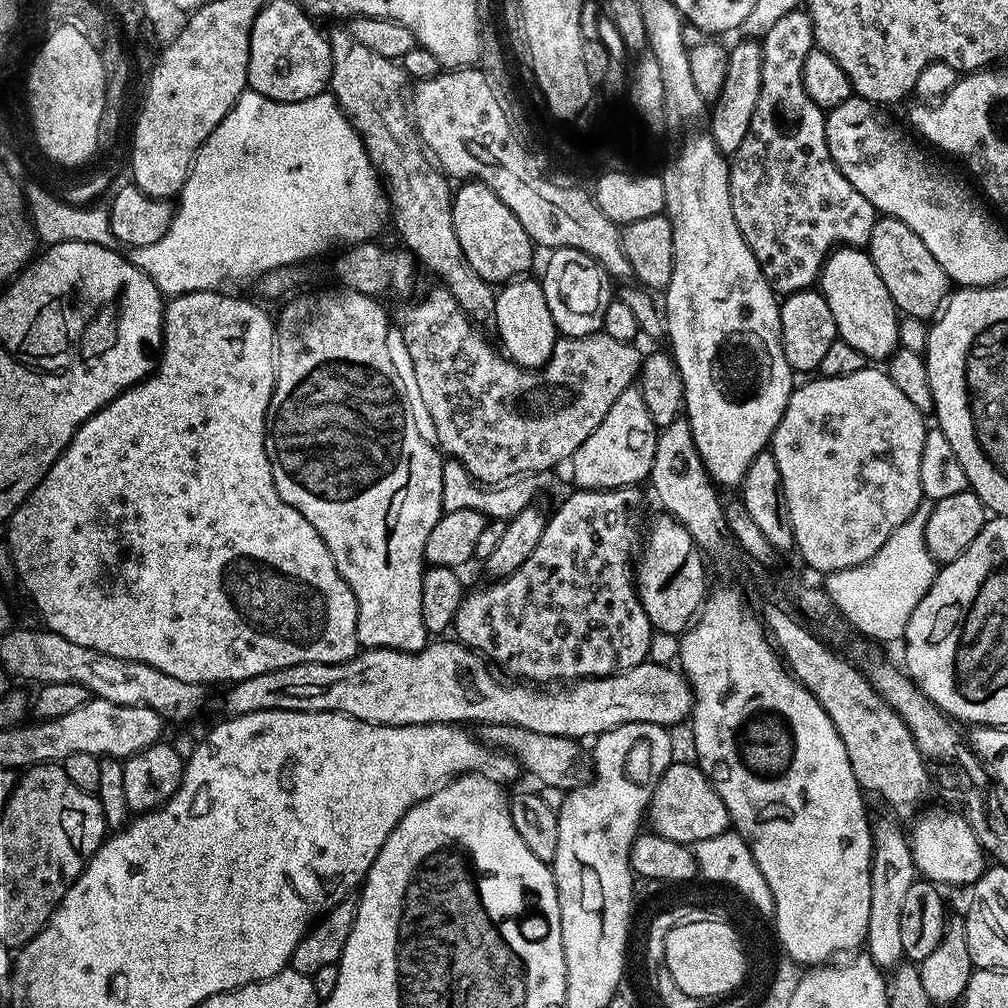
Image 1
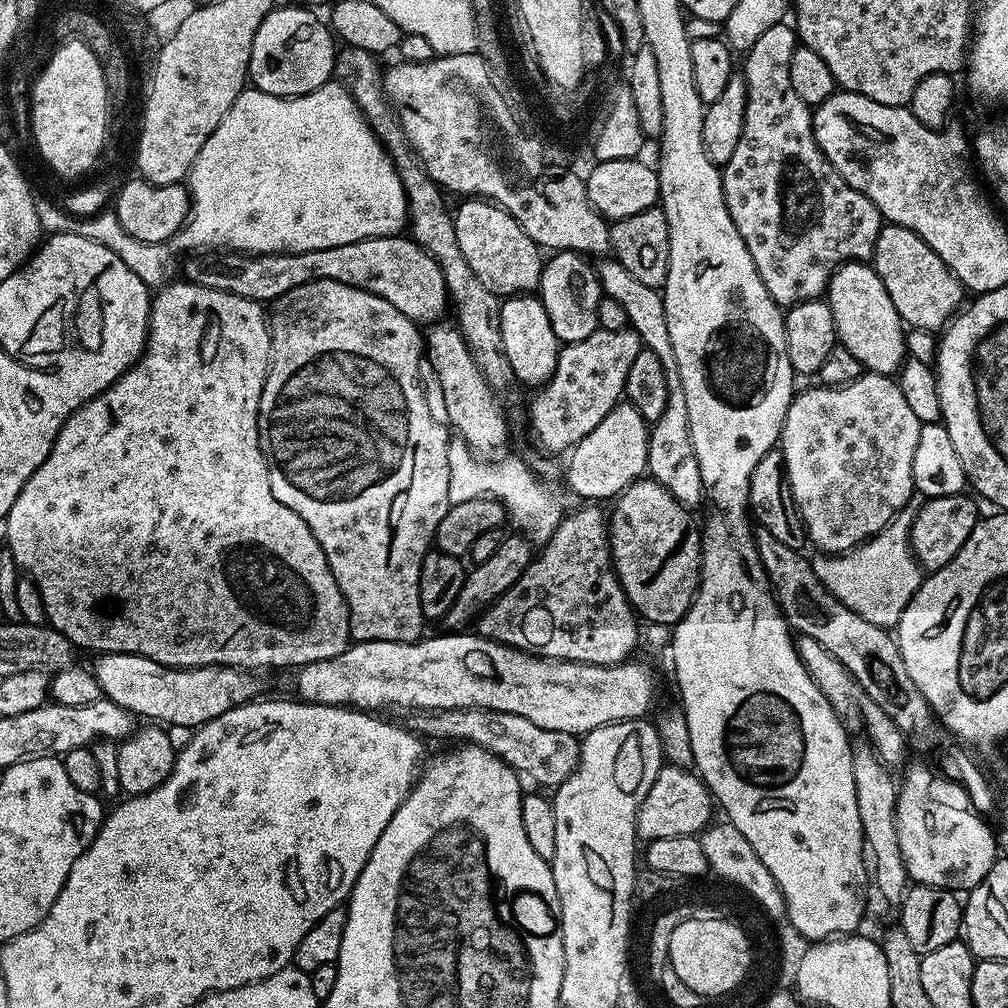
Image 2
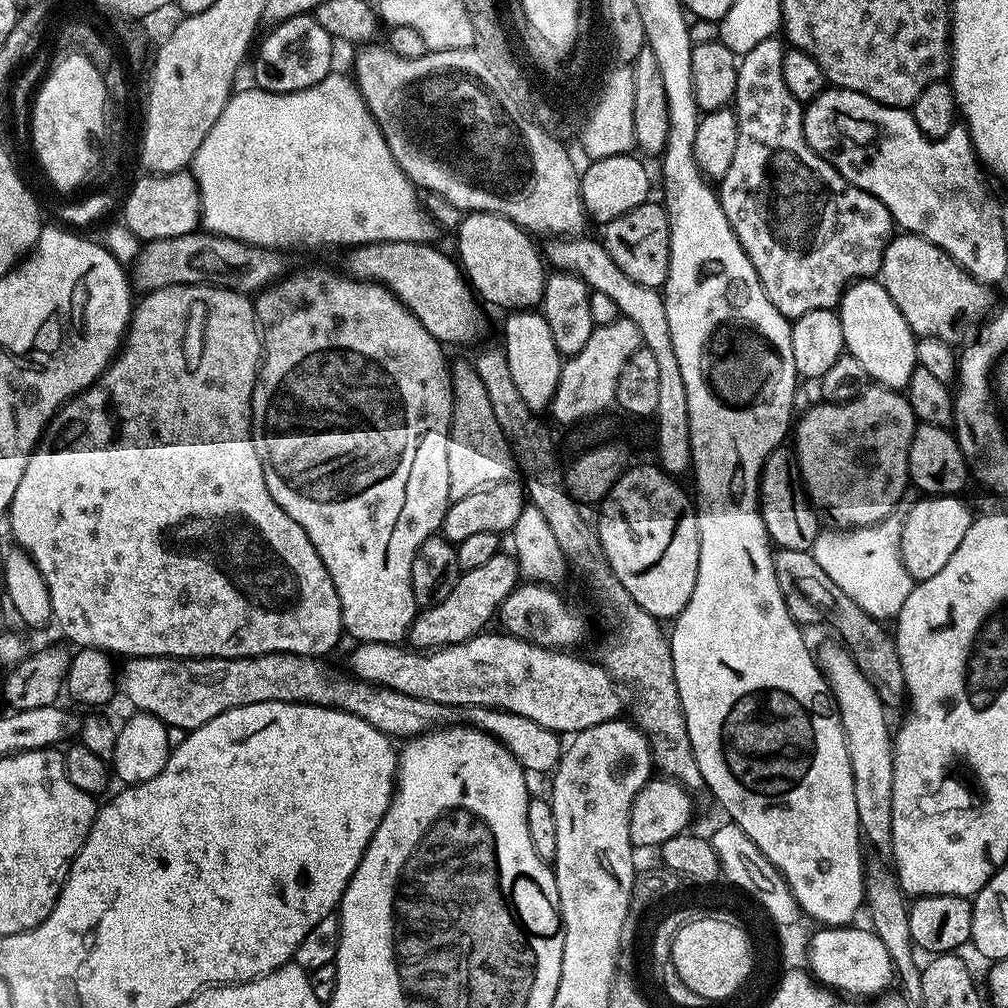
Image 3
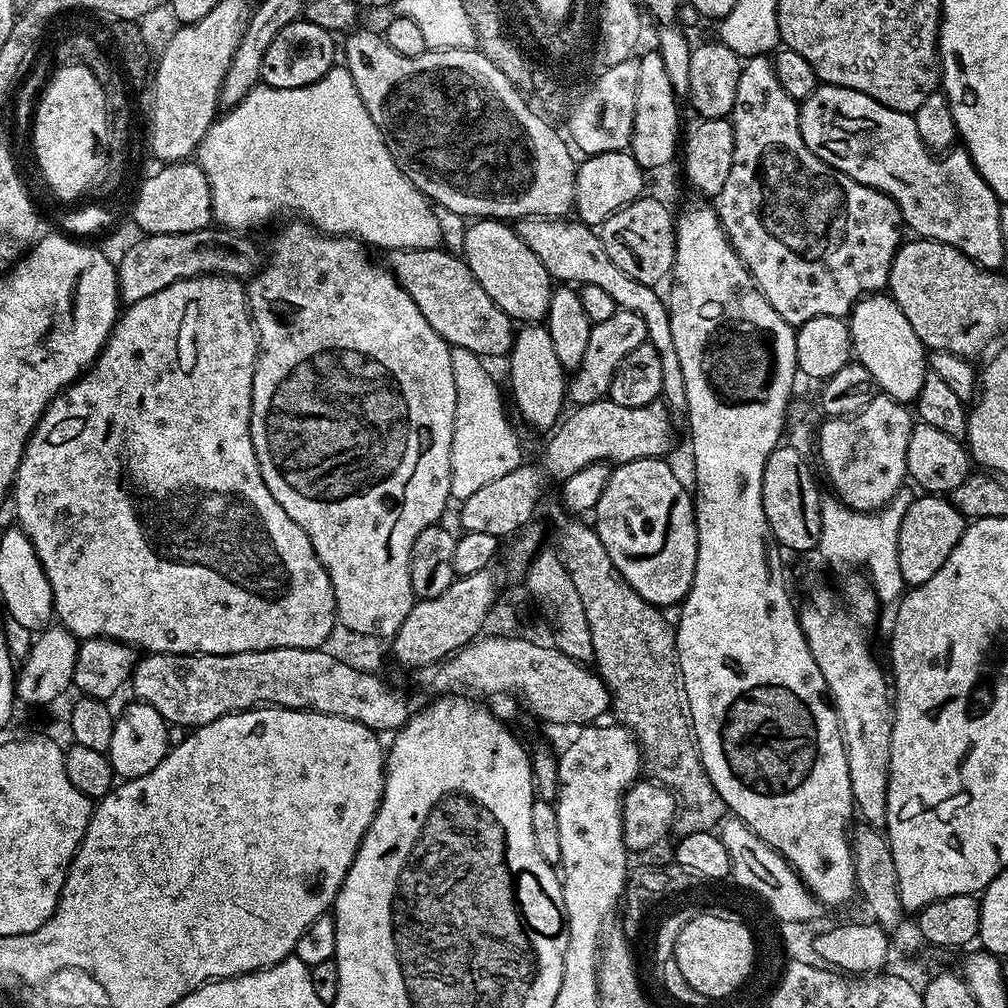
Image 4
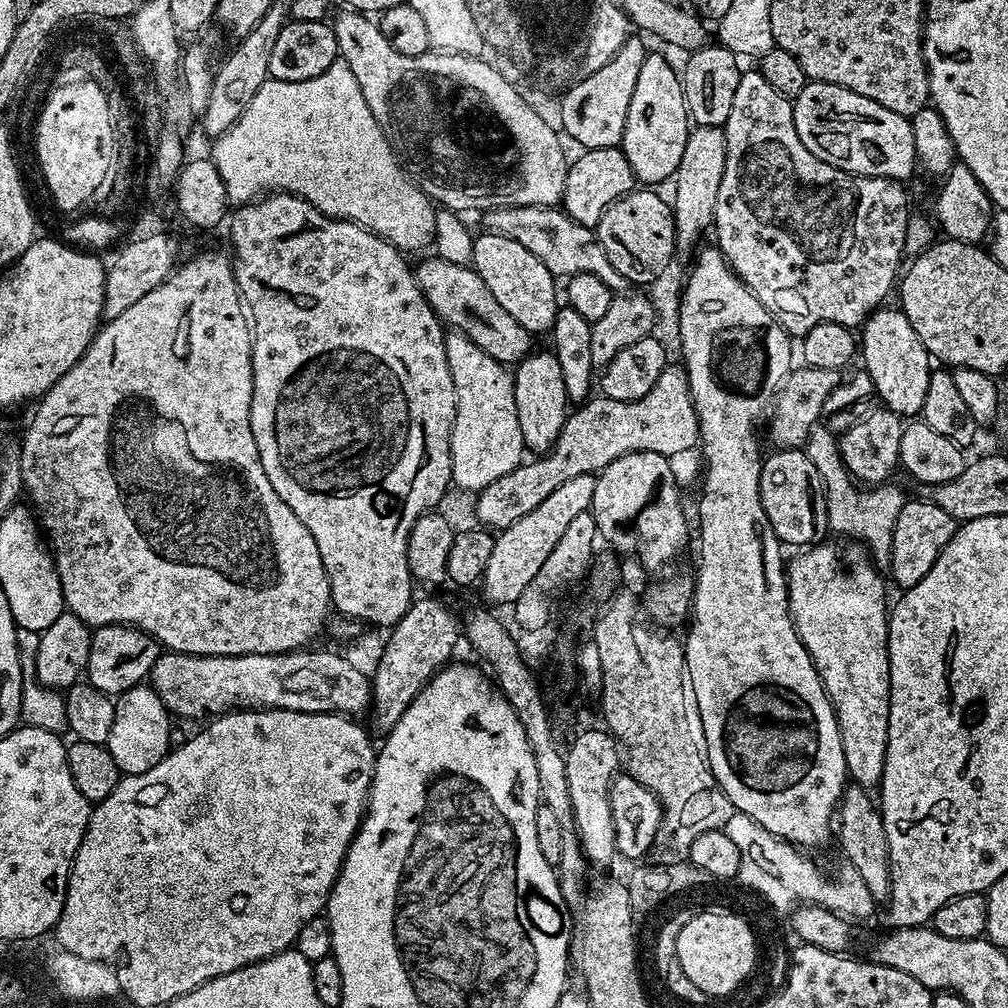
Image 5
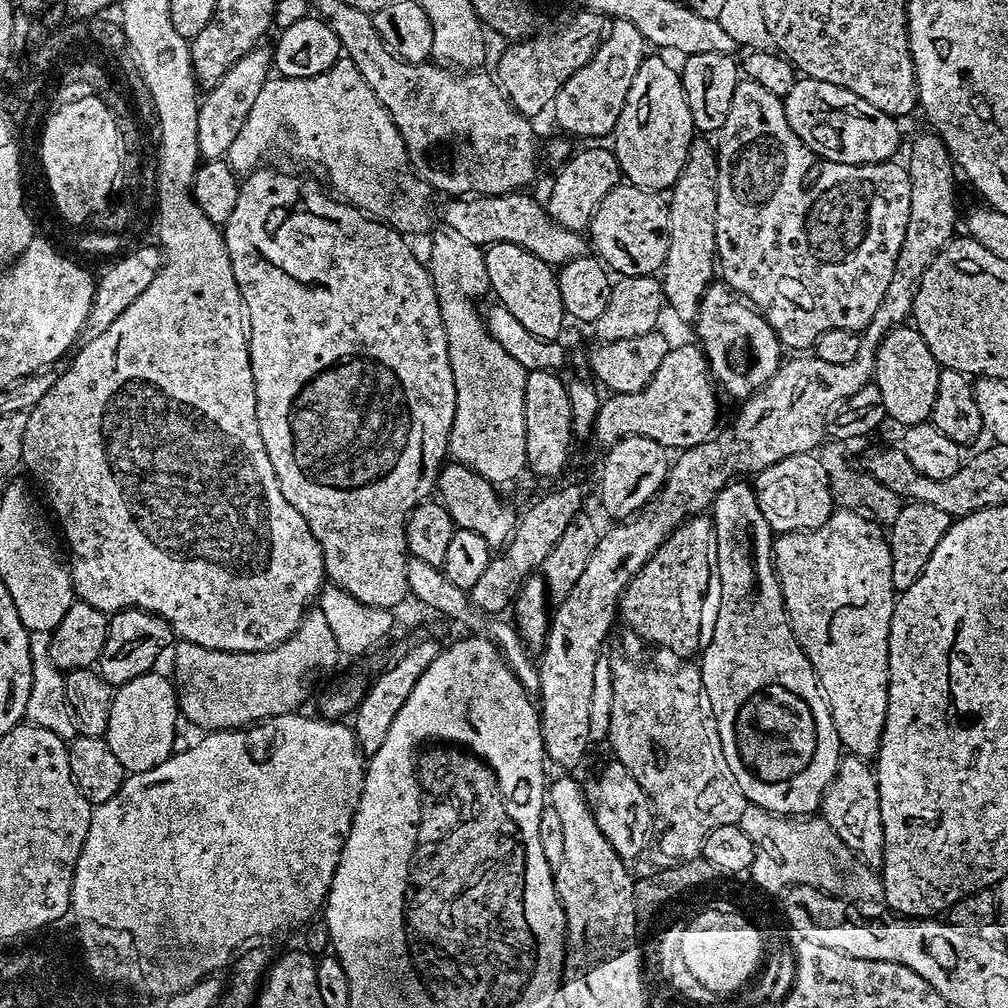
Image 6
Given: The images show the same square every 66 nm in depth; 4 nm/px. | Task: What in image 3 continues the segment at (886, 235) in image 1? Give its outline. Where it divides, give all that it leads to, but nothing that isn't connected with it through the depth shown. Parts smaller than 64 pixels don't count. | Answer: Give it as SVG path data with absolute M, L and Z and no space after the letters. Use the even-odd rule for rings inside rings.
M893 235L884 248L878 276L917 337L933 336L953 346L963 345L977 335L994 308L989 285L979 284L948 252L921 236Z

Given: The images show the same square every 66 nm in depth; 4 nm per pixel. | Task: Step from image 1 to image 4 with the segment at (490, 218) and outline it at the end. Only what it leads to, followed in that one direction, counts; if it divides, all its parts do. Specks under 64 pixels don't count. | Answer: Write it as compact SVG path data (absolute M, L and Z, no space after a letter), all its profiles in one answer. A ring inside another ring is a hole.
M480 218L468 224L462 259L468 263L474 278L490 294L490 298L514 322L540 322L547 317L554 291L554 281L546 266L522 242L511 223ZM524 320L524 321L520 321Z

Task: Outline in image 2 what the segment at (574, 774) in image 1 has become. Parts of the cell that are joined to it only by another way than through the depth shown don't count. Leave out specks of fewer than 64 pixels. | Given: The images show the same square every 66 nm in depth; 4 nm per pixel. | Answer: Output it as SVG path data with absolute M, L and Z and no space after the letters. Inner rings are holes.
M455 708L442 712L413 711L409 716L412 717L406 722L407 727L417 736L427 738L429 741L431 741L430 739L456 740L452 742L463 742L484 748L490 754L502 758L521 777L529 776L534 783L548 788L544 790L555 790L562 782L566 782L566 778L570 778L570 774L580 761L580 740L577 737L566 734L562 730L542 730L542 726L534 726L534 722L530 722L518 714L506 714L485 708Z

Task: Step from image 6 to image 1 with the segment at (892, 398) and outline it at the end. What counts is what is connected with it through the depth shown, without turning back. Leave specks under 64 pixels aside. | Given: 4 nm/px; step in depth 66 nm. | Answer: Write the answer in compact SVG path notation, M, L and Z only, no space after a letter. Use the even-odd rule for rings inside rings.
M843 246L835 249L824 262L818 277L818 291L826 298L830 314L834 314L837 337L850 342L854 350L864 355L865 361L884 362L896 351L901 317L867 251Z

